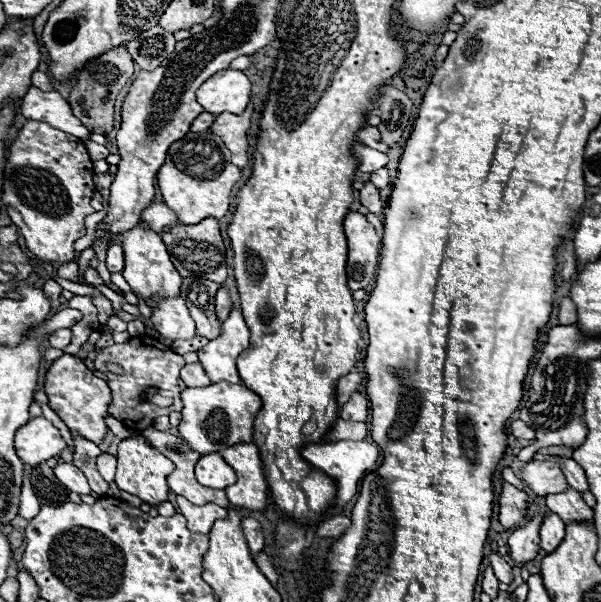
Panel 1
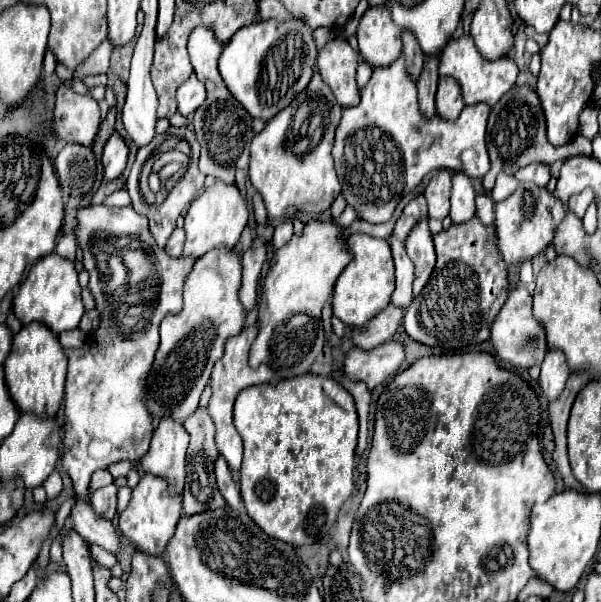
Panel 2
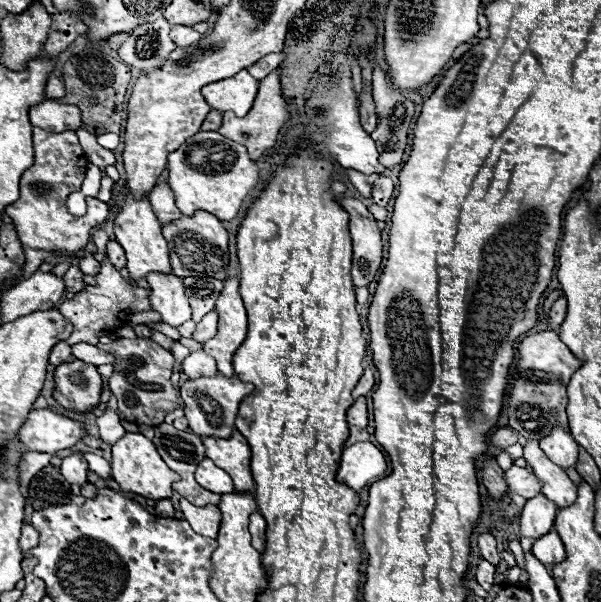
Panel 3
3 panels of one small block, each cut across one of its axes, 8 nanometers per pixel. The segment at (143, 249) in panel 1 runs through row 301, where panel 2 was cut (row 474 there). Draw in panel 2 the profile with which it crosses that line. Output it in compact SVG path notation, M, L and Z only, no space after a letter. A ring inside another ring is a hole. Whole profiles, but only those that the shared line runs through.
M144 474L138 486L132 490L132 498L126 510L120 514L120 532L132 542L132 546L140 552L162 556L166 544L174 536L176 522L182 516L182 496L170 496L168 480L162 476Z

